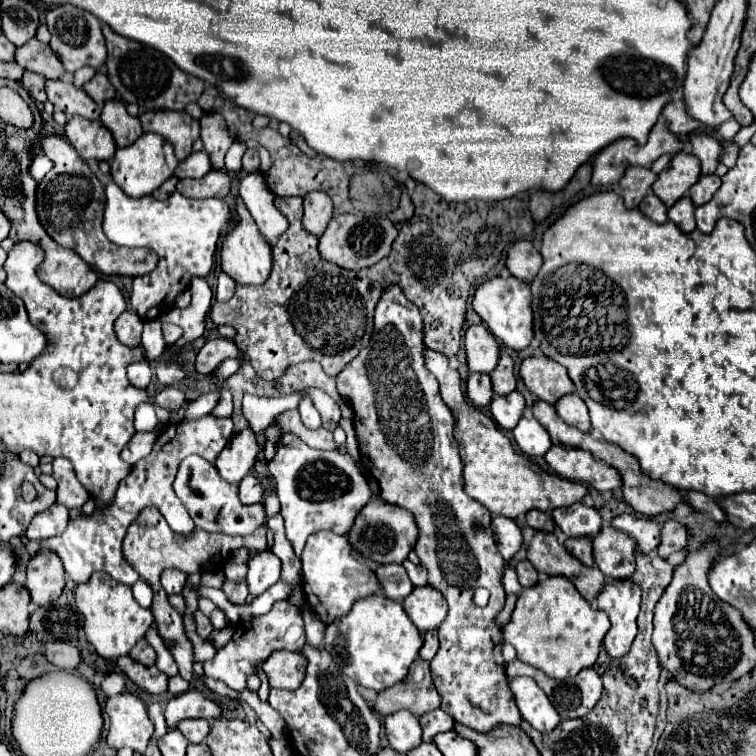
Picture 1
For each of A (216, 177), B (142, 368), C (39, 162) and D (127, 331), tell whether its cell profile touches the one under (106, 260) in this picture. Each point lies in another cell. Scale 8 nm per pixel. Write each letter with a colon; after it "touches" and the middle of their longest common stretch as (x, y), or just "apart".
A: apart
B: apart
C: touches (51, 168)
D: apart

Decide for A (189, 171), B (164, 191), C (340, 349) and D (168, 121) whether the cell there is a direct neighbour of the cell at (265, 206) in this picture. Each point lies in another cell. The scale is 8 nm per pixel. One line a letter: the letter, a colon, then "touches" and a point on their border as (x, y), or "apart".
A: apart
B: apart
C: touches (283, 215)
D: apart

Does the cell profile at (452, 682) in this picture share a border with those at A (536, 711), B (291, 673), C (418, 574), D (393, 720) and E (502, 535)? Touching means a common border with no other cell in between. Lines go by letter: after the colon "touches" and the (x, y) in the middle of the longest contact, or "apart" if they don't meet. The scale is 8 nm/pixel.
A: touches (515, 699)
B: apart
C: touches (426, 573)
D: apart
E: touches (496, 541)

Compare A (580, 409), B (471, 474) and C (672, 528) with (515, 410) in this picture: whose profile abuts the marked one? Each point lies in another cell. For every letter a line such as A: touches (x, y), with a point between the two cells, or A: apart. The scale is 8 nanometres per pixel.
A: apart
B: touches (496, 423)
C: apart

